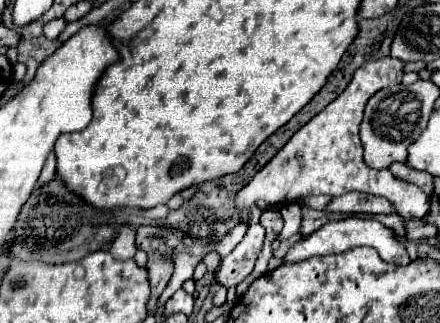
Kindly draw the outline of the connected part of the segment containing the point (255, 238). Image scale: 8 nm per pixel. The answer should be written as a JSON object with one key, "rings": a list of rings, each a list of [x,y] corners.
{"rings":[[[260,223],[250,225],[238,247],[222,259],[216,271],[216,281],[222,287],[236,287],[244,277],[248,277],[260,255],[262,241],[264,241],[264,227]]]}

